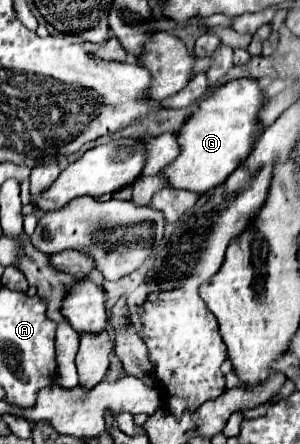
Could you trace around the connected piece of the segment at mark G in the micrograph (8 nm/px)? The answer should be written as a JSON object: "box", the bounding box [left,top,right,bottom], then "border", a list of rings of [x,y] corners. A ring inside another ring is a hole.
{"box":[161,80,263,194],"border":[[[229,80],[225,86],[217,88],[211,96],[199,102],[197,110],[183,122],[177,132],[177,144],[181,148],[179,156],[161,170],[161,176],[171,188],[189,190],[203,194],[217,188],[227,180],[227,176],[245,160],[257,140],[259,124],[257,112],[261,108],[263,94],[257,80]]]}

